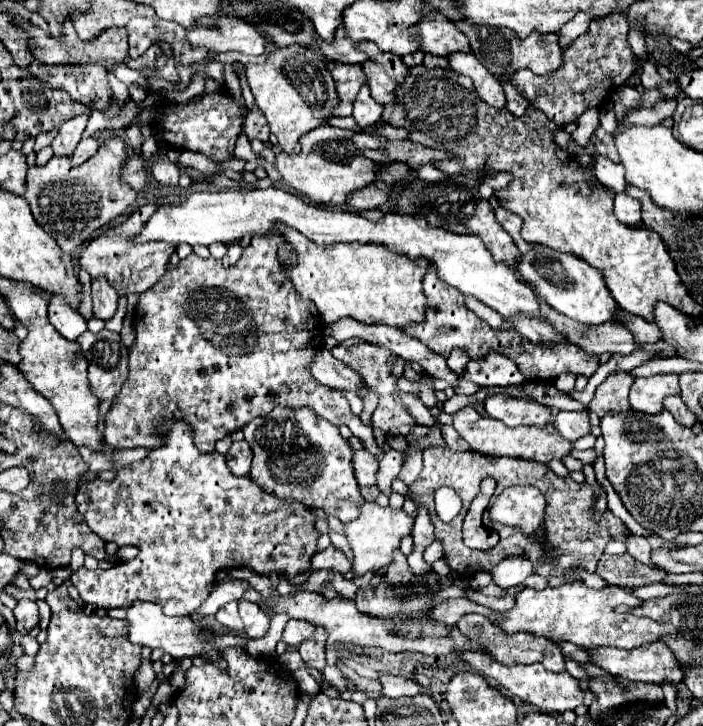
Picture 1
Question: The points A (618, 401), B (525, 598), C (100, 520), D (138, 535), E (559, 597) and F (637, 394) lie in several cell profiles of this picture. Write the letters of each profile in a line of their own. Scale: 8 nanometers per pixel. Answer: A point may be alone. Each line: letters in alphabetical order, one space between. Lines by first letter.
A
B E
C D
F

